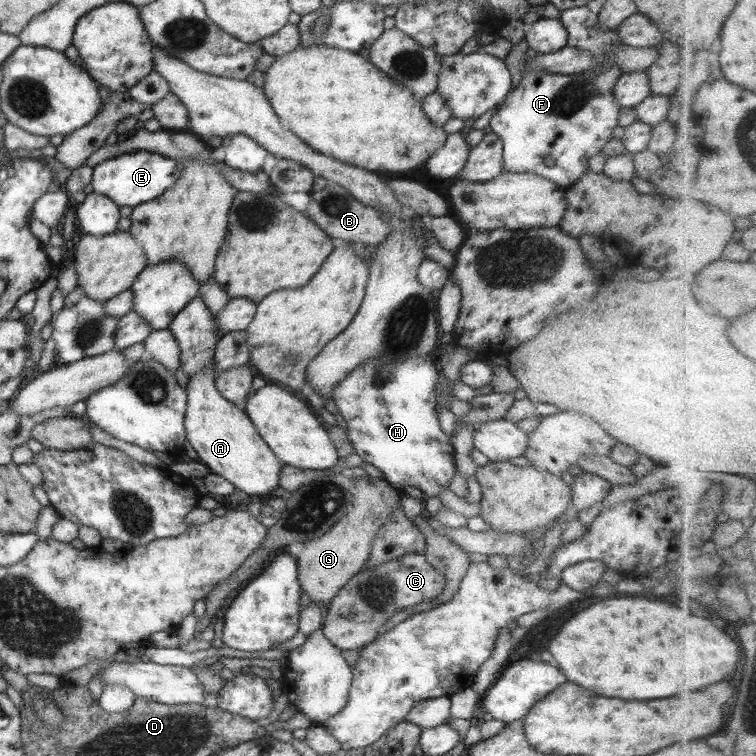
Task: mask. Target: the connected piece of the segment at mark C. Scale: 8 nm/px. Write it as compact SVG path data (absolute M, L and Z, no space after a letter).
M407 553L396 560L365 568L338 592L324 609L322 632L341 650L356 650L376 640L380 629L392 616L404 608L432 601L445 590L445 576L437 571L422 553Z

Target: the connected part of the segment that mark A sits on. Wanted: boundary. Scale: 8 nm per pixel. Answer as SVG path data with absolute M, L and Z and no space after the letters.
M215 366L204 368L196 376L190 376L186 386L186 413L185 413L185 437L191 443L192 448L198 454L198 461L207 466L210 473L218 474L226 478L228 482L234 484L235 488L246 492L246 494L268 494L278 486L279 474L283 467L274 451L266 445L266 441L260 436L250 417L234 405L216 388L214 379L220 372L216 371Z

